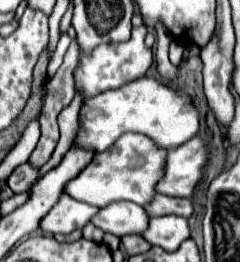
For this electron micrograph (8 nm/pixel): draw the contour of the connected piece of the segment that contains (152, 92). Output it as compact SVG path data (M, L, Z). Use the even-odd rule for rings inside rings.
M141 77L119 89L105 91L103 95L83 103L79 113L79 133L75 143L87 143L89 149L101 153L109 149L123 133L143 133L165 149L179 147L199 131L199 111L191 97L177 89L173 83L163 83L153 77Z

